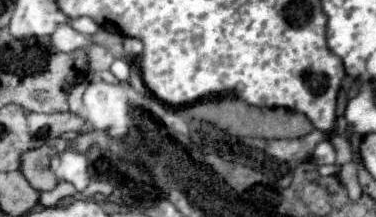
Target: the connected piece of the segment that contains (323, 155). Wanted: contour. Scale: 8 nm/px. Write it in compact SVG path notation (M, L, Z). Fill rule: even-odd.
M322 141L316 151L314 151L314 161L318 165L332 165L336 159L336 153L334 153L334 147L330 145L330 141Z

